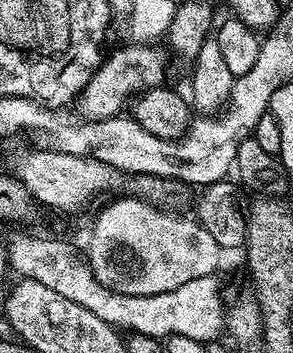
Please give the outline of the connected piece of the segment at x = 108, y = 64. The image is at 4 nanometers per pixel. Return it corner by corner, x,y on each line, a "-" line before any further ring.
126,43
122,49
117,50
102,62
102,65
93,72
93,77
85,84
79,94
82,118
98,121
108,117
116,117
122,112
121,107
126,106
127,100
134,94
141,94
146,89
155,89
162,84
165,75
165,61
156,53
152,44

